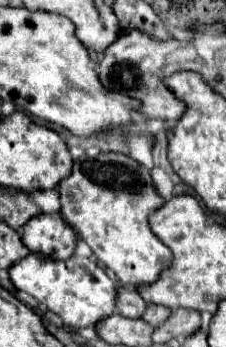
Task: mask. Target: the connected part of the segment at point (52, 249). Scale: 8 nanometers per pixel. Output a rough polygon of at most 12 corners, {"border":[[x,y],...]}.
{"border":[[60,213],[24,225],[34,253],[68,259],[78,235]]}

